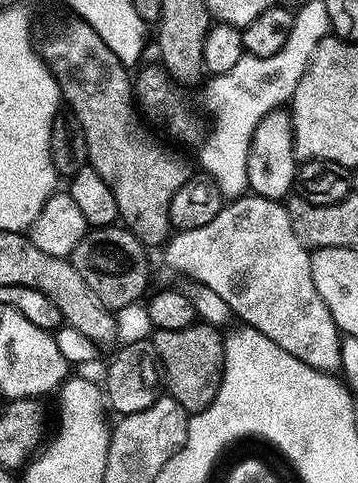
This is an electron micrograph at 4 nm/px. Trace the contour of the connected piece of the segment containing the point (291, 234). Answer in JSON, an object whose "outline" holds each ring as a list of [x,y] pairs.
{"outline":[[[244,193],[232,198],[201,229],[189,229],[172,234],[162,252],[168,267],[181,275],[191,275],[194,282],[213,289],[229,305],[232,316],[248,327],[256,327],[261,334],[269,337],[278,347],[300,359],[318,371],[335,373],[341,365],[341,332],[333,321],[317,285],[313,285],[311,251],[300,241],[293,229],[286,206],[278,199],[266,199],[254,193]]]}

